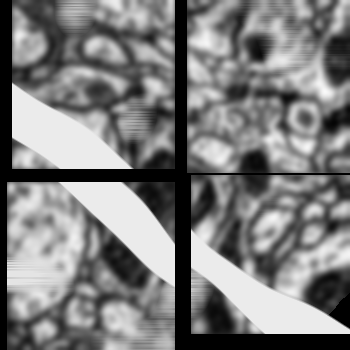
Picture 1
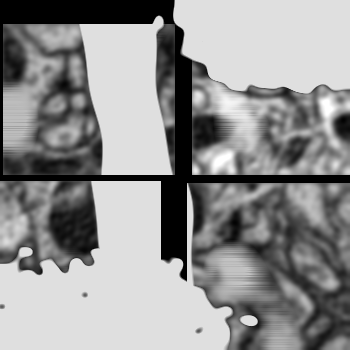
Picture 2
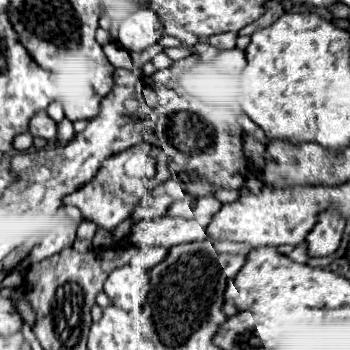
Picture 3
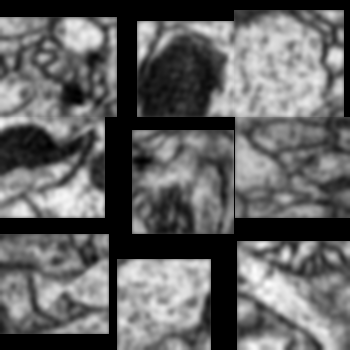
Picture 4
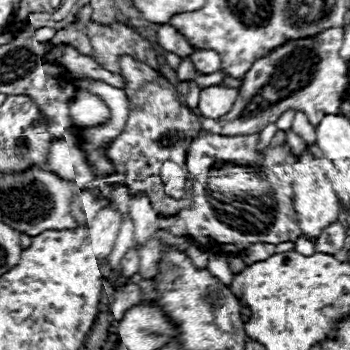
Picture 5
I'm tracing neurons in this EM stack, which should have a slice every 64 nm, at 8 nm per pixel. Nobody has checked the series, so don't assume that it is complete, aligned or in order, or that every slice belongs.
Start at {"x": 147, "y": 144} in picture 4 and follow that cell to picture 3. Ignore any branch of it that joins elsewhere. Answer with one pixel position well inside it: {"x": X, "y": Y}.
{"x": 87, "y": 230}

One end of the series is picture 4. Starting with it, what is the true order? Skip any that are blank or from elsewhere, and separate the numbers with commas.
4, 3, 5, 1, 2

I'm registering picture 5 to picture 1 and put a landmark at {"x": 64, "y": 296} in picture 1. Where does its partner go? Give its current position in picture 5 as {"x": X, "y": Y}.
{"x": 320, "y": 254}

